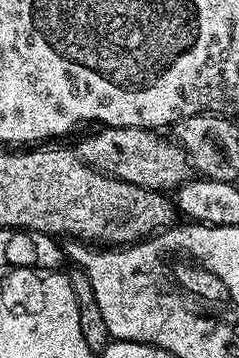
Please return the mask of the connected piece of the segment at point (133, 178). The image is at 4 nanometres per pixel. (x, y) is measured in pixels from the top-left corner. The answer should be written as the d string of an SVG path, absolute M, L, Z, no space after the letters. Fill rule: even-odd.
M102 126L94 135L89 135L78 147L75 154L83 160L88 167L102 171L104 175L115 177L119 181L127 181L131 185L139 185L149 190L170 191L186 183L191 175L191 164L185 153L170 139L167 140L158 130L147 127L106 127Z

